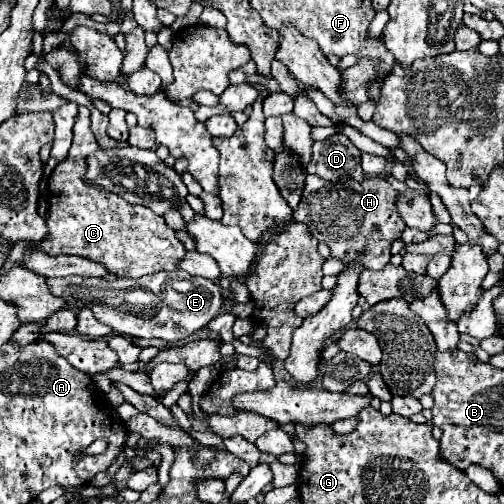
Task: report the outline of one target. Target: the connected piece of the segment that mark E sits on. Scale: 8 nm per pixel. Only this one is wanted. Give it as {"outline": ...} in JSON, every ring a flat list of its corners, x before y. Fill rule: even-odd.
{"outline":[[174,270,170,274,156,272,144,278,116,280,82,276,48,278,48,284,56,296,68,302,68,306,94,310,96,318,112,326,114,332,140,338,162,338,168,342,188,338,192,332,204,328,222,312,224,304,224,296,218,284,208,278,184,274,182,270]]}

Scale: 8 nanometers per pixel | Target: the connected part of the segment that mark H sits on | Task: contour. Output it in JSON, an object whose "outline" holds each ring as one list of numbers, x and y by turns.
{"outline":[[308,176,302,200,300,200,298,208,294,210,294,220,306,224,314,238,328,244,332,250,332,256,340,258,344,262,344,266,348,262,352,262,352,258,358,258,358,252,364,250,364,258,360,258,364,262,364,266,372,268,372,270,382,270,390,262,392,242,396,238,400,238,402,232,406,230,406,224,398,214,396,202,398,202,398,192,392,188,392,184,384,176,366,178,366,182,338,182,338,184,326,182,320,176]]}

